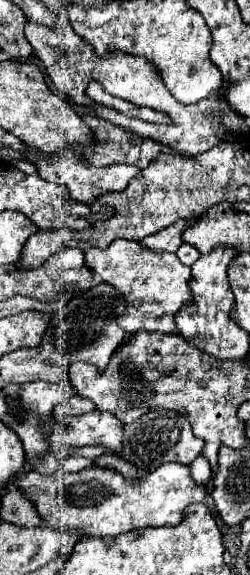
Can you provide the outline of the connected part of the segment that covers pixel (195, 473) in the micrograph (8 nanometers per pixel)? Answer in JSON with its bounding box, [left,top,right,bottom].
[190,457,210,485]

